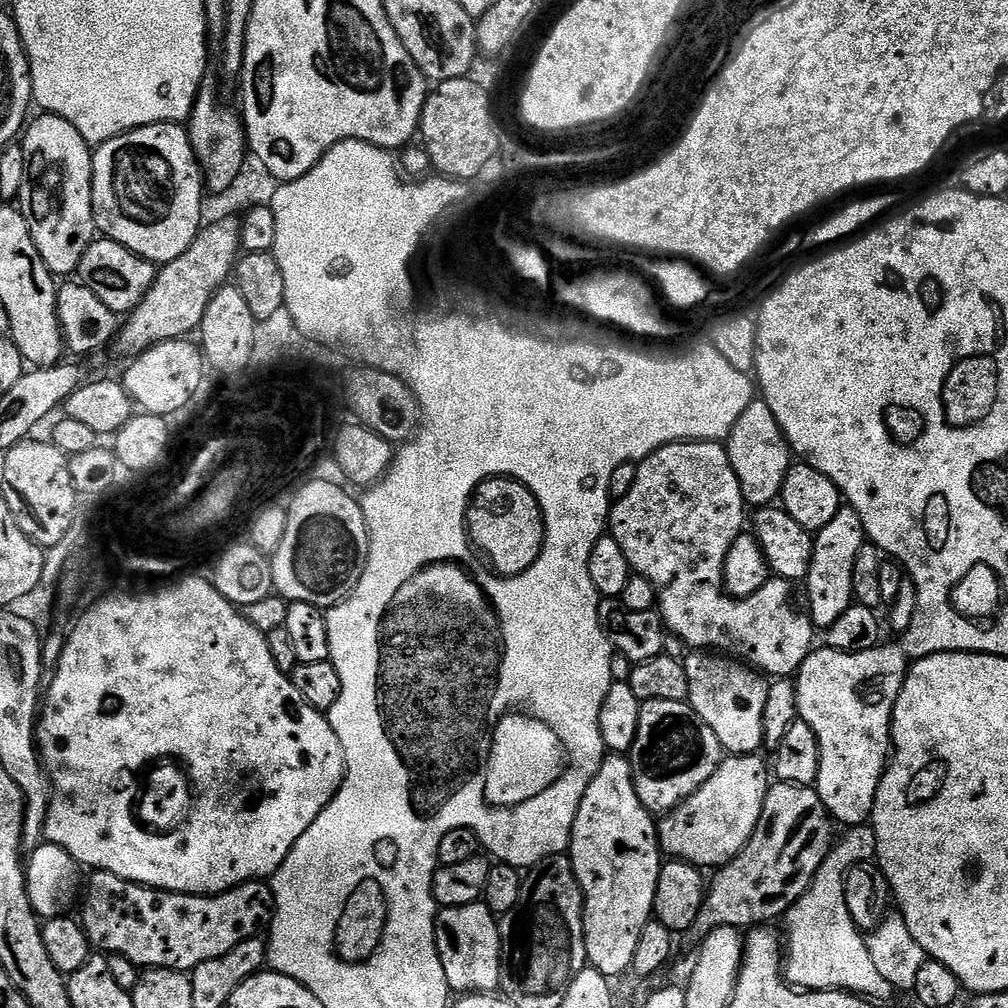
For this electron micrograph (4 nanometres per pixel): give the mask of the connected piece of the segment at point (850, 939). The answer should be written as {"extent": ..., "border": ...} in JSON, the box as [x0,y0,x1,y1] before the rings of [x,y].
{"extent":[782,826,894,1002],"border":[[[852,826],[845,832],[848,833],[845,834],[844,841],[841,844],[839,841],[822,862],[822,866],[812,879],[811,888],[786,913],[788,940],[786,936],[786,959],[782,964],[782,972],[788,983],[800,990],[810,992],[843,990],[873,1002],[888,1000],[894,995],[893,986],[878,974],[878,969],[874,966],[867,949],[865,933],[857,928],[854,918],[850,918],[850,910],[846,910],[846,890],[844,889],[844,878],[851,868],[858,863],[871,861],[875,857],[876,836],[868,826]]]}

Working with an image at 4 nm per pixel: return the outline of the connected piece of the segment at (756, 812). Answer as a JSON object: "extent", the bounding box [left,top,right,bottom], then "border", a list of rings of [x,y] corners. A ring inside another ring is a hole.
{"extent":[658,754,770,870],"border":[[[756,754],[747,756],[725,755],[716,773],[705,782],[690,798],[686,798],[673,812],[663,813],[658,820],[661,849],[669,857],[694,864],[701,870],[719,870],[737,856],[750,842],[754,830],[758,826],[758,818],[762,814],[762,806],[770,791],[770,768]]]}

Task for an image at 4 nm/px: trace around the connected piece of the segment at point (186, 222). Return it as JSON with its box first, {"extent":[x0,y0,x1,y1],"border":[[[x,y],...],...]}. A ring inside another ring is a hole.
{"extent":[92,122,202,266],"border":[[[176,122],[171,124],[148,124],[144,128],[134,129],[133,132],[124,132],[121,136],[115,136],[113,140],[108,140],[105,144],[99,145],[92,158],[92,208],[96,212],[97,229],[107,239],[126,246],[134,254],[152,261],[157,266],[174,262],[174,258],[186,254],[186,250],[193,244],[196,235],[202,230],[202,223],[200,224],[200,188],[202,192],[200,163],[196,161],[192,144],[188,140],[188,129]]]}

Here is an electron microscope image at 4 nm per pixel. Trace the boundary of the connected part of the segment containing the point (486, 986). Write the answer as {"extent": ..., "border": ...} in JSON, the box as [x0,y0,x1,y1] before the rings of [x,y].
{"extent":[436,904,500,994],"border":[[[487,904],[440,908],[436,918],[436,945],[446,970],[446,982],[456,994],[492,994],[500,987],[500,925]]]}

